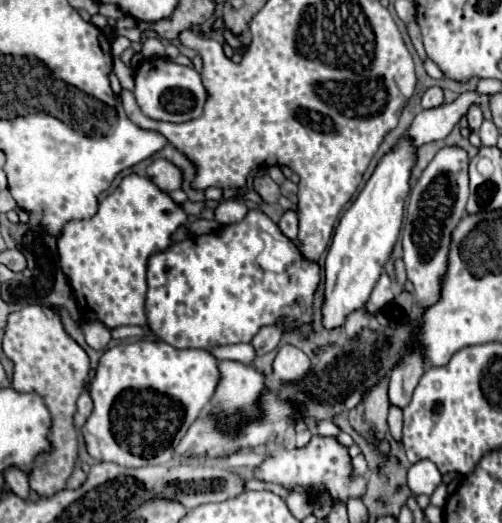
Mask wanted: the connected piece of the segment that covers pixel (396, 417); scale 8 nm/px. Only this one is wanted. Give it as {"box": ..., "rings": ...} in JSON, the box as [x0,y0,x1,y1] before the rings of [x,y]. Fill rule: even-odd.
{"box":[388,406,402,440],"rings":[[[392,406],[390,410],[392,410],[392,412],[388,414],[388,426],[390,426],[392,436],[394,436],[396,440],[400,440],[400,436],[402,436],[402,412],[396,412],[396,410],[400,410],[398,406]]]}

